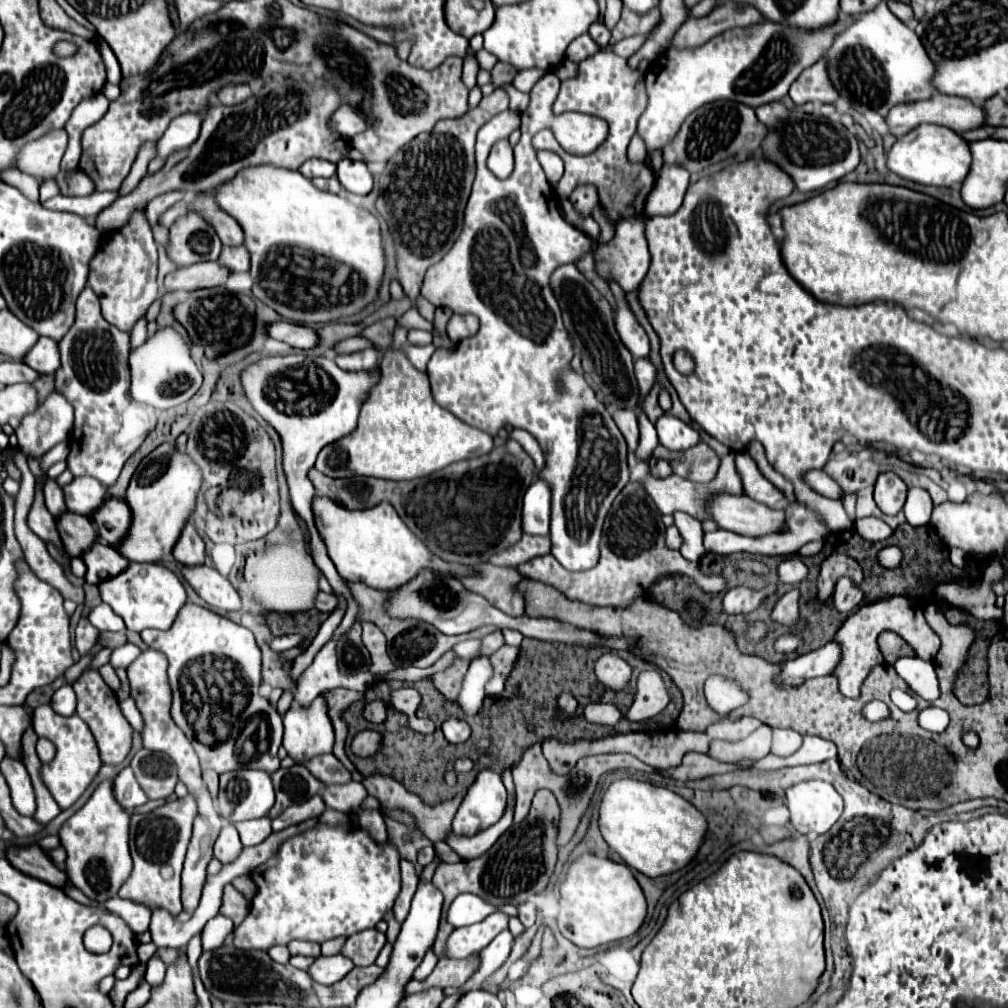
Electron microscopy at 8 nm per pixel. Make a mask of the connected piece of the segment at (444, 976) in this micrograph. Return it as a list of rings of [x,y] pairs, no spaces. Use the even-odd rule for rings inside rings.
[[[475,956],[473,960],[459,960],[459,962],[449,962],[449,960],[439,960],[435,970],[433,970],[433,976],[425,978],[425,980],[411,980],[407,986],[405,986],[405,996],[409,994],[417,994],[417,992],[425,992],[429,988],[447,988],[447,986],[453,986],[453,988],[459,988],[479,966],[479,956]]]

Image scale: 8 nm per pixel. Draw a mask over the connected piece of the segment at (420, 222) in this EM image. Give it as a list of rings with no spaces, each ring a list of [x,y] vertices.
[[[497,88],[491,96],[485,96],[479,102],[479,106],[469,110],[467,114],[453,120],[441,120],[435,124],[433,132],[425,132],[413,138],[405,148],[401,148],[401,152],[397,152],[397,156],[393,156],[393,160],[387,162],[387,168],[379,178],[381,194],[377,200],[377,212],[389,224],[389,232],[397,246],[397,270],[399,270],[397,278],[411,302],[419,298],[425,272],[451,250],[451,246],[461,234],[463,214],[465,214],[465,206],[471,194],[471,184],[475,178],[475,150],[473,150],[475,134],[487,120],[507,110],[507,106],[509,106],[507,92],[503,88]]]

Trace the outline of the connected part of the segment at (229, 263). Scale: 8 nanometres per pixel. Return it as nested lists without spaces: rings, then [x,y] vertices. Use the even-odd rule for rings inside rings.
[[[245,246],[241,248],[223,248],[219,256],[219,264],[229,272],[249,272],[249,252]]]

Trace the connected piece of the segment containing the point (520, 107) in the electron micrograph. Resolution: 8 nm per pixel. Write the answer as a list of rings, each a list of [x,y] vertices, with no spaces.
[[[507,86],[505,88],[507,92],[509,92],[509,98],[511,98],[511,110],[515,110],[515,112],[525,112],[527,110],[527,106],[529,106],[529,102],[531,102],[531,98],[529,98],[529,94],[525,94],[525,92],[519,92],[517,88],[513,88],[513,86]]]

